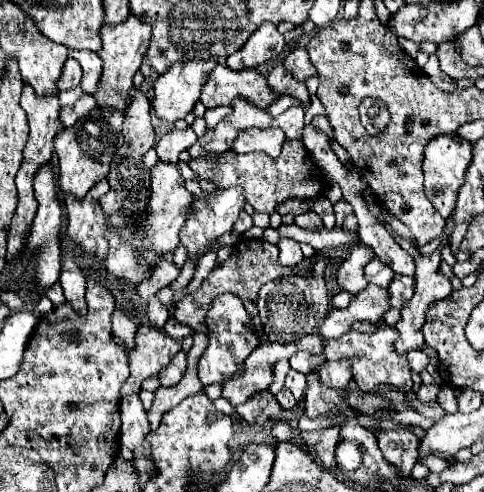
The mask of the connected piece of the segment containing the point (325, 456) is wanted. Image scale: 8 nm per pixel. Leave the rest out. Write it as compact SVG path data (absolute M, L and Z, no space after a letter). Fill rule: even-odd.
M327 428L315 432L300 432L303 437L305 450L325 468L335 466L335 444L339 442L339 430L337 428Z

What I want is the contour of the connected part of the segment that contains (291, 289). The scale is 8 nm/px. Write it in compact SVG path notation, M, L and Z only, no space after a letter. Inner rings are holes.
M313 258L319 268L315 268L315 276L283 276L275 282L265 284L259 290L257 298L257 308L259 316L265 328L265 336L269 340L299 340L305 334L319 332L319 324L325 320L327 310L329 310L329 296L327 296L327 286L323 280L325 266L329 260L319 260Z

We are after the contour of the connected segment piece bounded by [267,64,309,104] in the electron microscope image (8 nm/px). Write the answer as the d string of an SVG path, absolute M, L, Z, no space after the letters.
M277 64L269 76L267 76L267 84L275 94L289 94L293 98L297 98L301 104L309 104L309 92L305 88L303 82L293 80L291 76L287 76L287 72L283 70L281 64Z

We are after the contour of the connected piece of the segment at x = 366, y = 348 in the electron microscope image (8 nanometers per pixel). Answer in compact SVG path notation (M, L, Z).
M379 328L379 332L375 332L375 336L359 336L359 332L347 332L337 340L331 340L331 344L327 344L327 360L349 360L351 368L353 368L353 380L357 384L357 388L363 388L363 392L371 392L375 390L379 384L389 384L389 386L397 386L401 390L411 390L413 380L411 380L411 370L407 364L405 356L399 356L393 348L393 342L397 340L399 332L395 332L395 328Z

